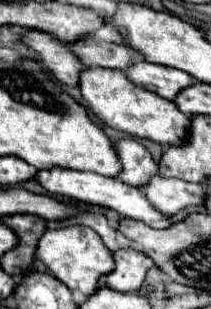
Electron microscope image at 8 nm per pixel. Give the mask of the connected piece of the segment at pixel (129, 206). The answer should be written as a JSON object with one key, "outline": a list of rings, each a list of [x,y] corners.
{"outline":[[[53,167],[53,169],[41,169],[41,171],[37,171],[35,179],[51,195],[63,195],[63,197],[71,197],[71,199],[77,199],[77,201],[83,201],[83,203],[101,205],[101,207],[117,211],[123,217],[143,221],[143,223],[147,223],[149,227],[155,227],[155,229],[165,229],[165,227],[171,225],[165,215],[161,215],[159,211],[155,211],[151,207],[151,203],[143,197],[143,193],[137,187],[125,185],[125,183],[121,183],[115,177],[105,177],[105,175],[99,175],[99,173],[85,173],[85,171],[73,171],[73,169]]]}

